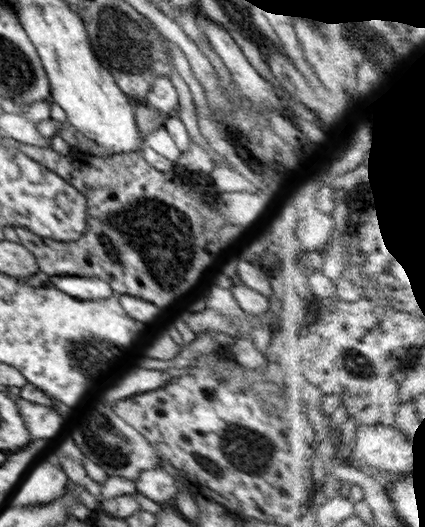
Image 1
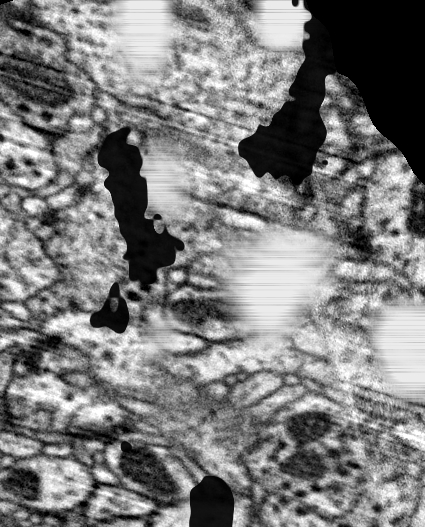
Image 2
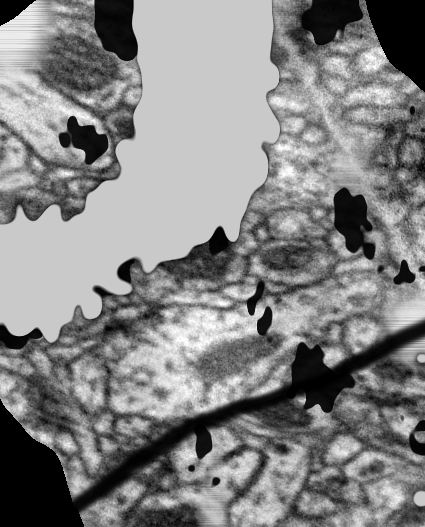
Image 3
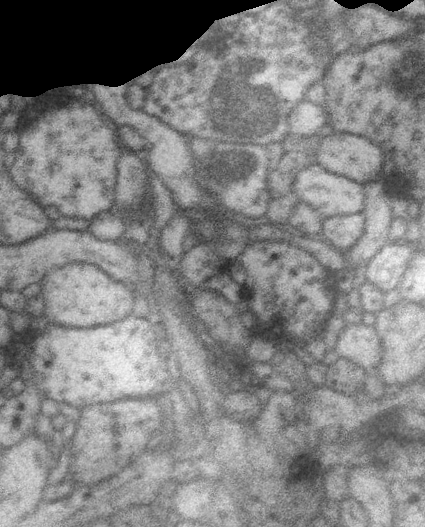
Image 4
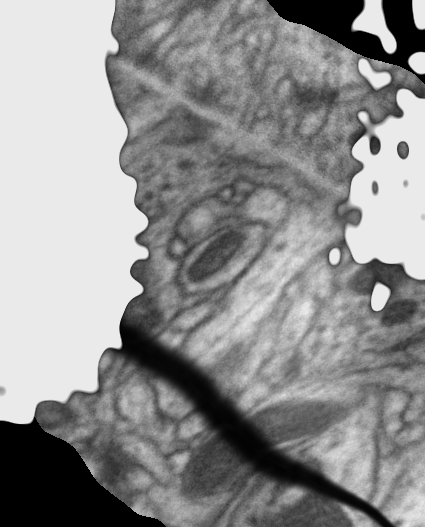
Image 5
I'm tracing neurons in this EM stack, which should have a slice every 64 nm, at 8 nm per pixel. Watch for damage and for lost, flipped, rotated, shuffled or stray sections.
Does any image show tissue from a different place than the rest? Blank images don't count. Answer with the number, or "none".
4

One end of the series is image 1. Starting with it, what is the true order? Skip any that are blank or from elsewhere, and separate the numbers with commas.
1, 3, 5, 2

